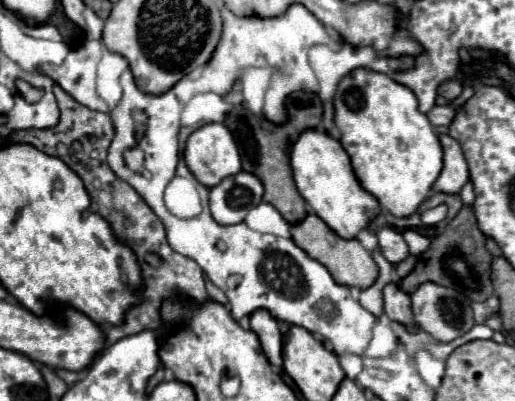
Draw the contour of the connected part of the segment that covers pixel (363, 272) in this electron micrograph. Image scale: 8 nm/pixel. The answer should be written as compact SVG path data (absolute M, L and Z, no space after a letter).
M308 214L300 224L292 226L290 232L292 232L292 240L296 242L298 248L302 248L310 258L318 260L320 264L324 264L330 270L336 284L354 286L358 290L364 290L376 282L378 266L372 260L372 254L366 248L362 248L362 244L358 240L344 240L338 234L334 234L318 216Z

